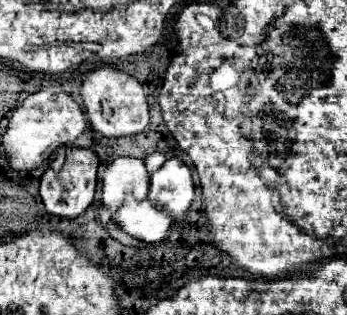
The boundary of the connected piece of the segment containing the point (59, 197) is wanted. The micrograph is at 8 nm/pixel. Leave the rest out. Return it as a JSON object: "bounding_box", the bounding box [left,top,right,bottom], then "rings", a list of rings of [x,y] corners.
{"bounding_box":[40,148,98,218],"rings":[[[68,148],[66,160],[60,170],[48,168],[40,178],[40,196],[46,206],[46,212],[64,216],[64,218],[76,218],[80,216],[94,200],[94,188],[96,188],[96,170],[98,170],[98,156],[96,152],[88,148]]]}

